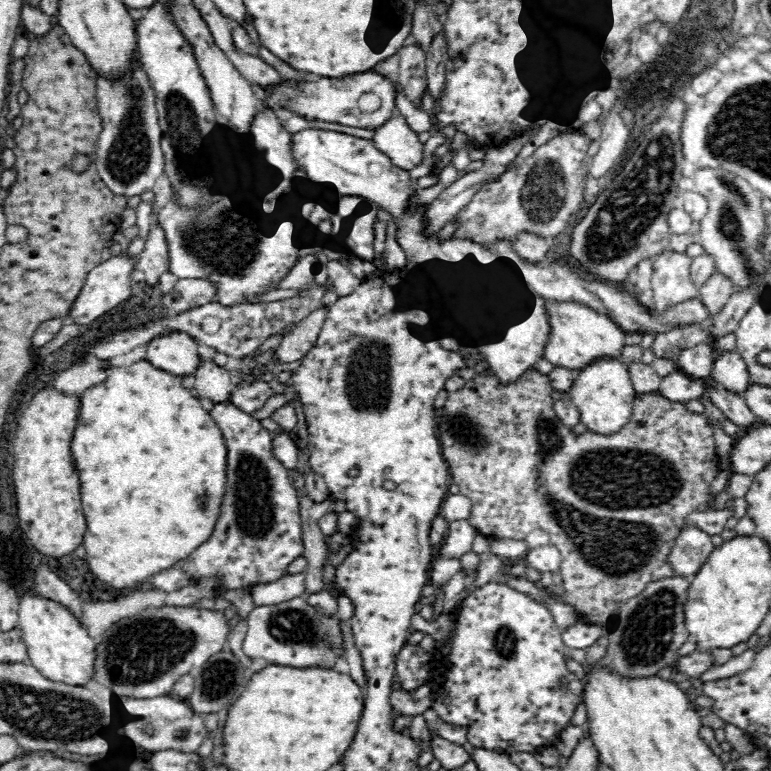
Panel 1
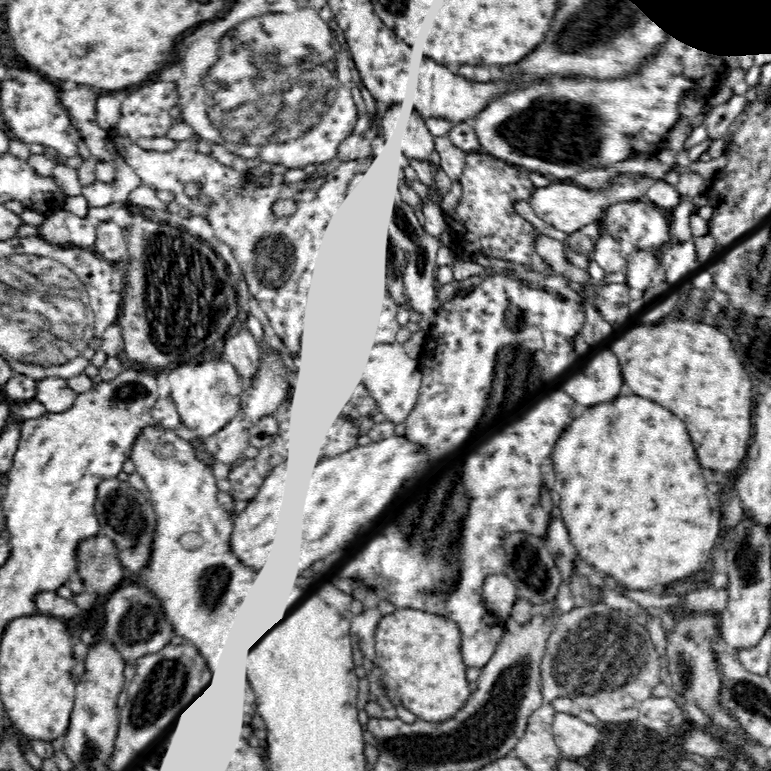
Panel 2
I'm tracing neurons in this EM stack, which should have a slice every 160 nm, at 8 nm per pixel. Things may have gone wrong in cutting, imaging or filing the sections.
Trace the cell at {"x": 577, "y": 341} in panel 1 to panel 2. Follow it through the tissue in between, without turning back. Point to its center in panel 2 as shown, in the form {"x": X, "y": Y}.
{"x": 49, "y": 508}

